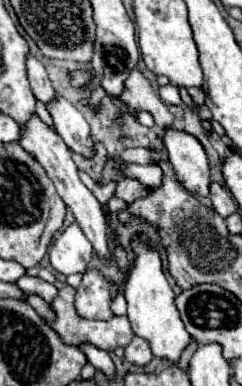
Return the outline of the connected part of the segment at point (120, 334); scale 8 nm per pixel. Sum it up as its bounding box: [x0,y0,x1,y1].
[51,284,133,350]

